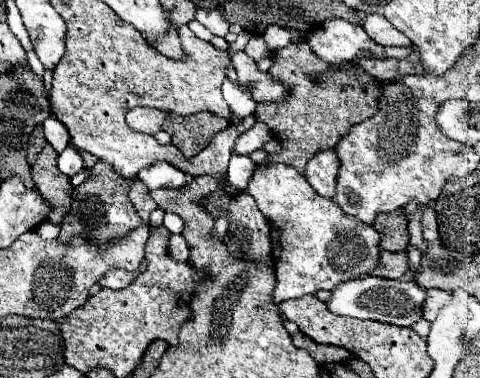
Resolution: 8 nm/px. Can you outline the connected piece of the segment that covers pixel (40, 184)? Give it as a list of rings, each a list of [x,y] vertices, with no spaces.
[[[46,145],[38,153],[38,159],[32,167],[32,179],[36,183],[36,189],[52,203],[52,211],[48,215],[48,221],[52,221],[52,223],[60,223],[68,215],[70,203],[72,203],[70,179],[62,177],[62,173],[58,173],[56,159],[58,159],[58,155],[54,153],[54,149],[50,149],[50,145]]]

